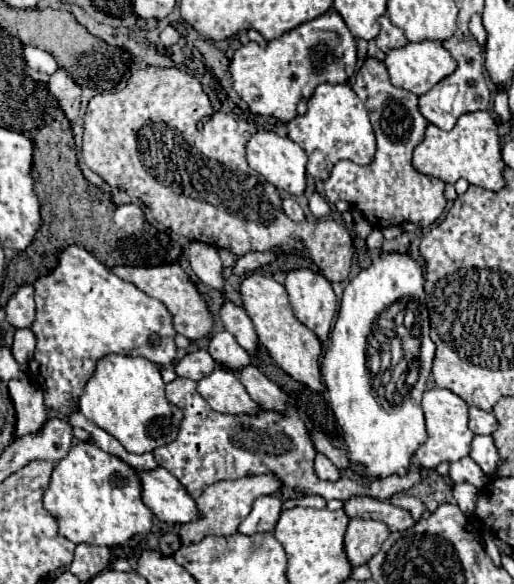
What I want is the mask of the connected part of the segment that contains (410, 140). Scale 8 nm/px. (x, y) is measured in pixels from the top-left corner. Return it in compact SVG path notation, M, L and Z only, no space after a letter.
M366 59L352 85L358 99L366 105L376 135L376 155L368 165L356 165L346 159L338 161L330 177L324 181L326 199L330 203L348 201L372 227L414 223L418 227L432 225L446 207L444 181L422 175L412 167L412 151L422 141L428 121L418 111L418 97L390 83L386 67L378 59Z

